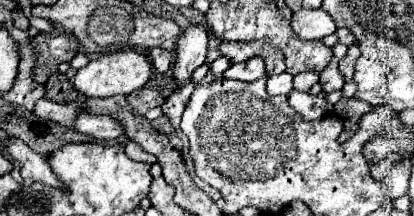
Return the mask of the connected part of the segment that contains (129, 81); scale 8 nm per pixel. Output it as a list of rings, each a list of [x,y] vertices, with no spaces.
[[[126,50],[126,52],[114,52],[114,54],[104,54],[100,58],[94,58],[88,62],[88,66],[80,68],[76,78],[74,78],[74,88],[90,98],[108,98],[116,94],[130,94],[138,88],[142,88],[152,74],[152,68],[148,68],[148,58],[136,50]]]

